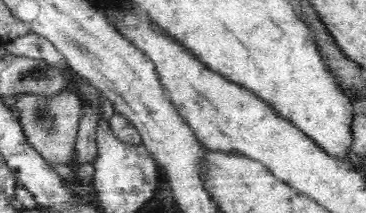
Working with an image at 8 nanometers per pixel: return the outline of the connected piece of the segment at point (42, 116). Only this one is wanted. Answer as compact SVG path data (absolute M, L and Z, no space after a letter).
M73 88L53 95L51 99L21 95L17 110L21 112L20 126L27 136L29 144L33 146L47 160L49 165L72 165L75 160L75 138L78 121L85 102Z

